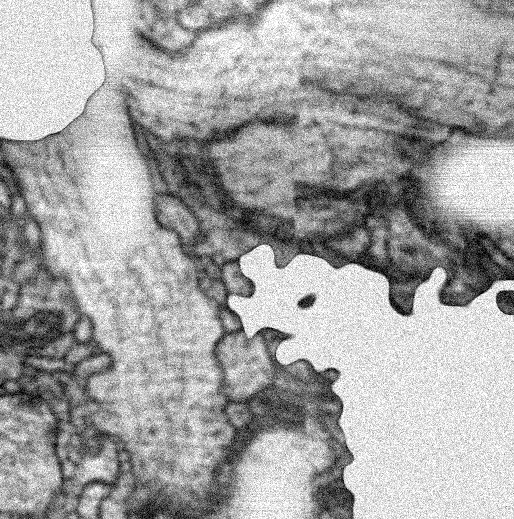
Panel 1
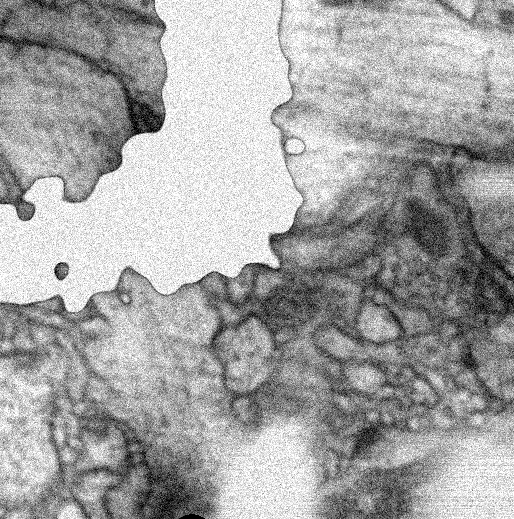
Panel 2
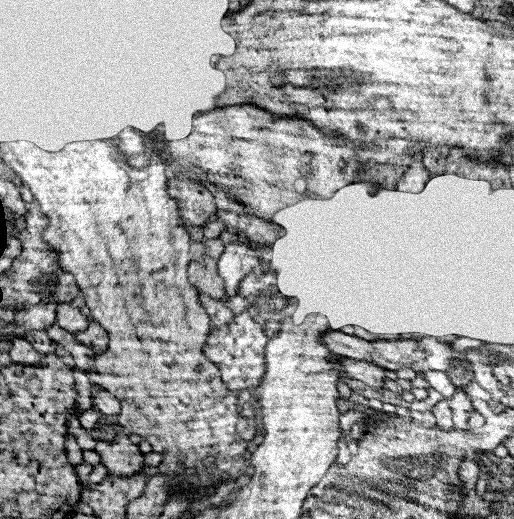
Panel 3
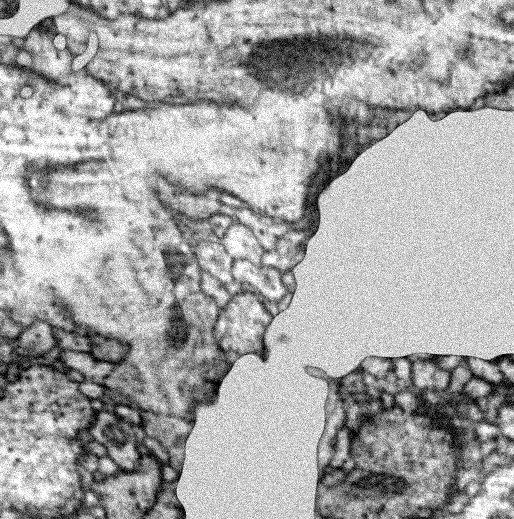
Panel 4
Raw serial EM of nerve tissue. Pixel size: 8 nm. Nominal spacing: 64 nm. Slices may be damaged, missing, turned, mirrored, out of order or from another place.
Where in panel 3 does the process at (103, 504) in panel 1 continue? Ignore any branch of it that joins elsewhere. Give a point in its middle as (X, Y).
(143, 515)

